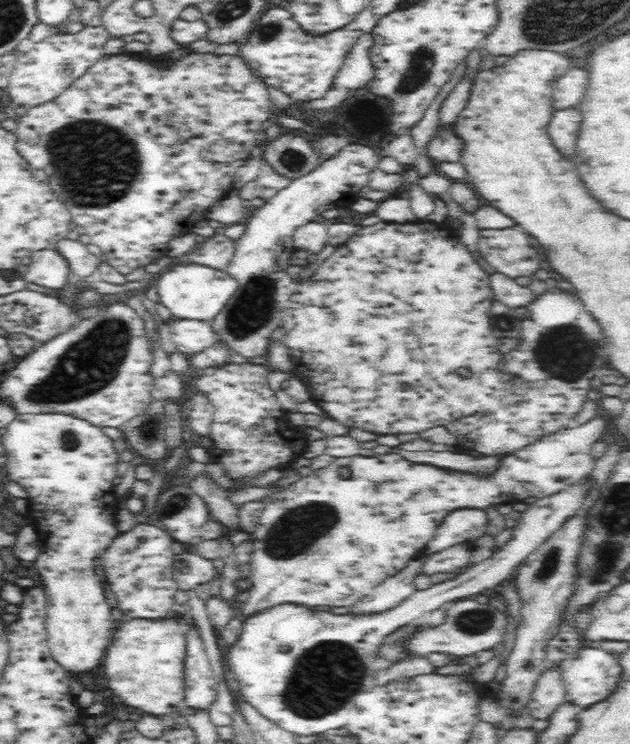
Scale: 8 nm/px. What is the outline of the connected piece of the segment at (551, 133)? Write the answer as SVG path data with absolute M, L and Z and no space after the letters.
M571 109L554 112L548 120L546 134L552 146L562 154L566 160L574 160L574 146L576 142L576 118L580 118L576 111Z

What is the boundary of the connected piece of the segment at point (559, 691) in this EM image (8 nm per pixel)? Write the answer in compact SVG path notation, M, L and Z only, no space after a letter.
M558 668L546 669L536 681L527 704L528 716L534 720L549 720L549 716L565 700L565 688L561 684Z

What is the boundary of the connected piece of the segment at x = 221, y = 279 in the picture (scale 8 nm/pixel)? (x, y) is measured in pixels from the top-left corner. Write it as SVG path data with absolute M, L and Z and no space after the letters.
M204 263L173 264L153 279L159 302L176 319L212 320L222 310L228 298L235 294L239 282L227 270L215 269Z

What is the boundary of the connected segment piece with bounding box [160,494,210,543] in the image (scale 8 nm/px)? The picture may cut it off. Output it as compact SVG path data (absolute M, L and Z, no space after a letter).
M195 494L190 495L186 508L182 507L182 510L160 518L167 534L173 541L179 543L188 543L198 535L201 527L208 521L210 521L208 505Z

